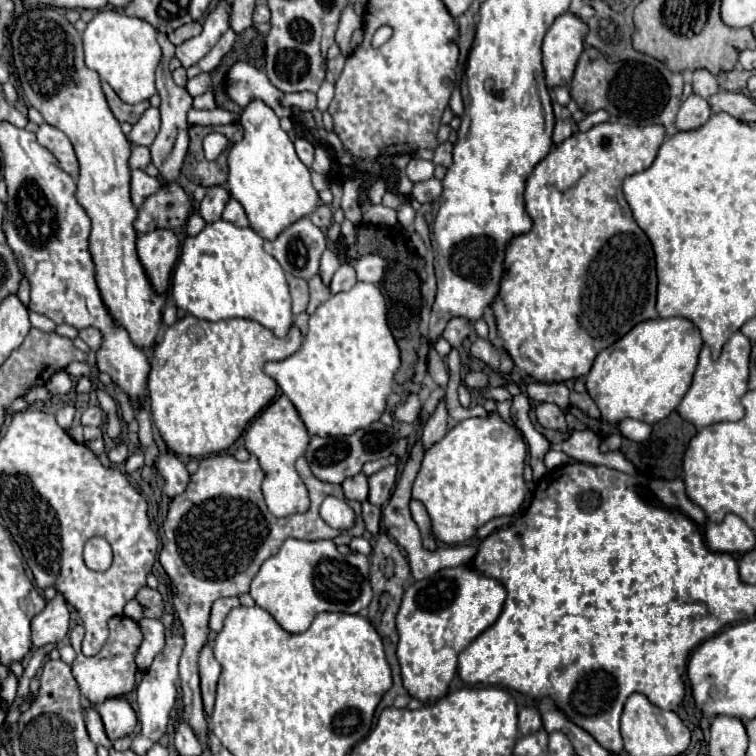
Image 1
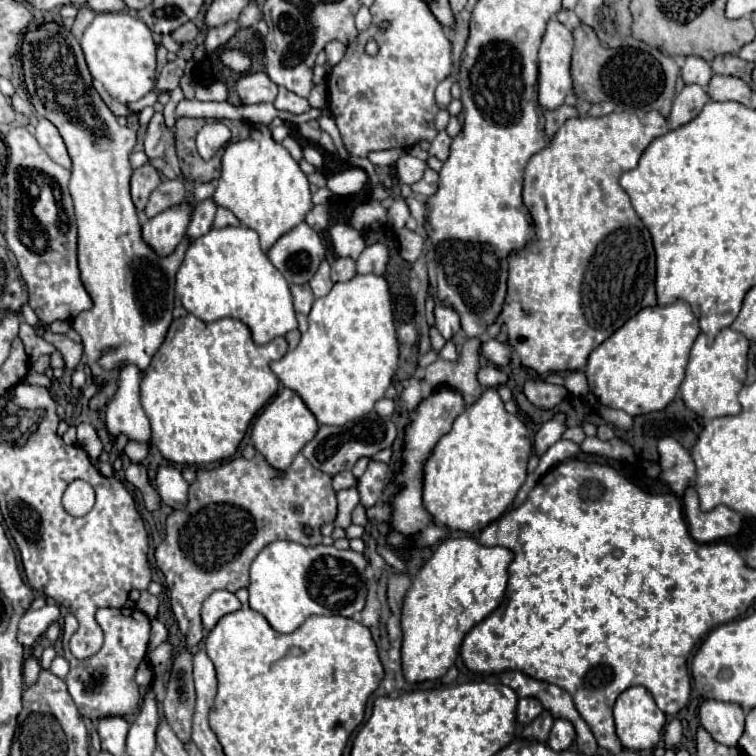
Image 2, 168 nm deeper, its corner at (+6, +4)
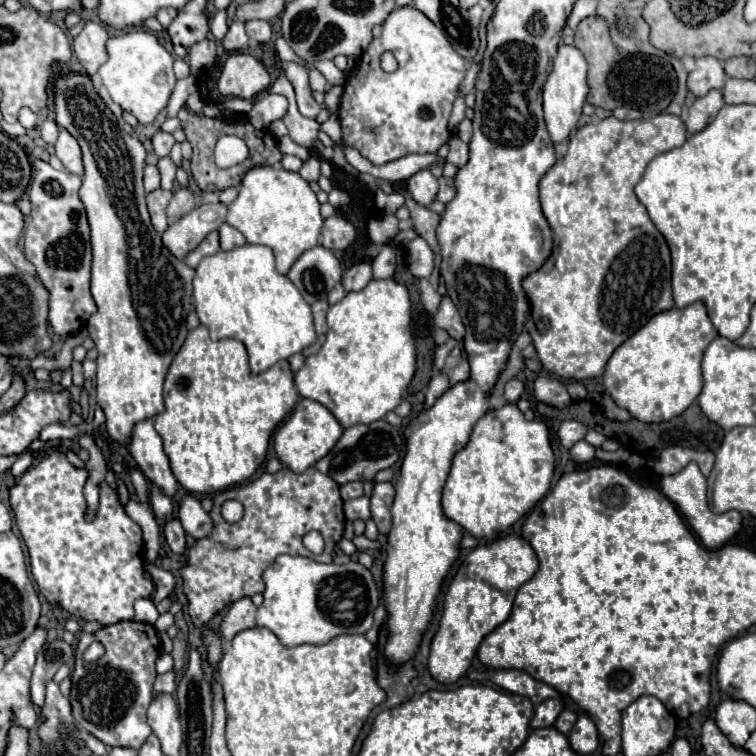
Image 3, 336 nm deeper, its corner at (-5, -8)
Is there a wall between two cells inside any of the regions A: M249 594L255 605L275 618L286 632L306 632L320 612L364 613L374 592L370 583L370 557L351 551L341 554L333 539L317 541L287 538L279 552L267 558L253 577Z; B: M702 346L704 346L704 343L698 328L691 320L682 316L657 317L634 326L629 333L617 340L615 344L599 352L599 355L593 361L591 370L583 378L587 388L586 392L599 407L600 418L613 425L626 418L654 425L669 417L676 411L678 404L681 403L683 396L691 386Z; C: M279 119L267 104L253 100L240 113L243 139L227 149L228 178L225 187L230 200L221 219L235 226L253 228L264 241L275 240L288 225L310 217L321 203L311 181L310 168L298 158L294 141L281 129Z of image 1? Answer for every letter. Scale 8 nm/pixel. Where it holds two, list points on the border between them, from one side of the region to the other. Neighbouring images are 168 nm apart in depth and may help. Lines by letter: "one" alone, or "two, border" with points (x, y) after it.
A: one
B: one
C: two, border (230, 198), (233, 197), (242, 205), (250, 226)

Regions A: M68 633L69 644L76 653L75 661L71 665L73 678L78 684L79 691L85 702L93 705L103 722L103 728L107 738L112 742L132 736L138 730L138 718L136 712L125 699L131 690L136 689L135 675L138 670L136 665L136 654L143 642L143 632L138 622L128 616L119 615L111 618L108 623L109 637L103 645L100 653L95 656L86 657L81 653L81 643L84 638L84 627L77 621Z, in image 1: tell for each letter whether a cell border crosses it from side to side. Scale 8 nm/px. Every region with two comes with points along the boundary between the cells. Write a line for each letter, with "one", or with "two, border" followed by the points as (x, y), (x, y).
A: two, border (124, 699), (122, 697), (110, 697), (94, 706)

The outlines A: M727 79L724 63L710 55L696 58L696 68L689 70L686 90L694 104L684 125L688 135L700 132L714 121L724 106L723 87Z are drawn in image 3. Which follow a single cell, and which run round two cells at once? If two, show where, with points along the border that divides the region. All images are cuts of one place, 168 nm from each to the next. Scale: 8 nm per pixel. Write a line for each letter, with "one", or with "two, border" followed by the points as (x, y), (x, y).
A: two, border (721, 90), (716, 88), (710, 89), (703, 95), (693, 98)

